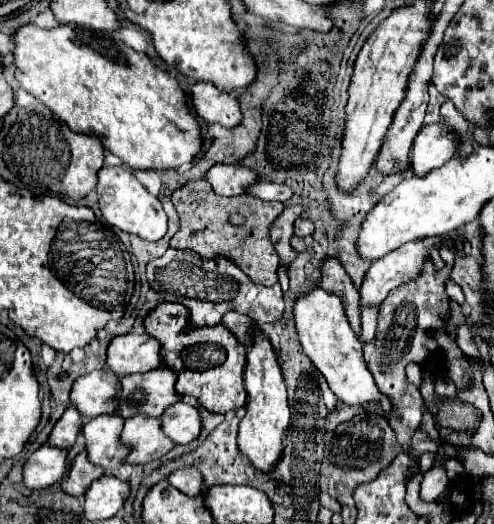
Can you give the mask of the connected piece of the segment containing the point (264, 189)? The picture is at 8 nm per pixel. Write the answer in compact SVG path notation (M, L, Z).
M257 181L255 185L247 187L247 193L255 195L255 197L259 197L263 201L281 201L281 203L285 203L293 195L293 191L287 185L267 183L267 181Z

